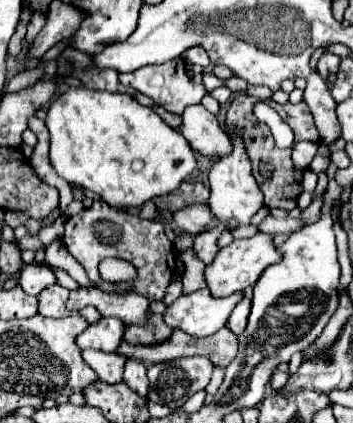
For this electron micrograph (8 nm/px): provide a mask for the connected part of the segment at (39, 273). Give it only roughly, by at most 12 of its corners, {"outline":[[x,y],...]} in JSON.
{"outline":[[25,264],[19,286],[39,296],[57,284],[55,272],[41,264]]}

